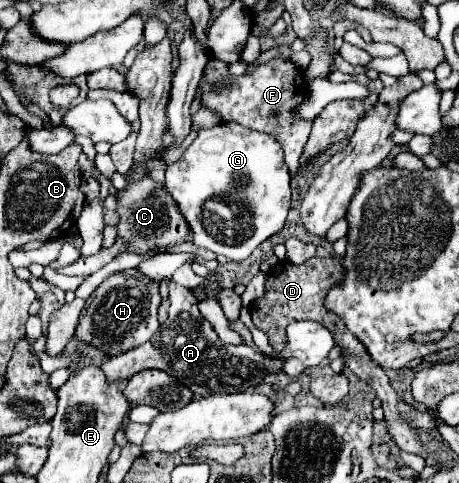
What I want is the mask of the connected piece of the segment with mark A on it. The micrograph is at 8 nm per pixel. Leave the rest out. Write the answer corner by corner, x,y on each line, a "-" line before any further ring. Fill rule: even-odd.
174,281
170,287
170,309
166,323
160,325
156,335
148,339
148,343
134,347
122,355
108,357
102,365
102,371
108,379
130,379
136,371
144,369
160,369
168,375
174,375
188,389
194,391
196,397
208,397
216,393
238,393
248,391
248,387
258,385
264,377
272,373
282,373
282,359
278,355
266,355
250,345
228,345
222,343
212,325
200,315
198,299
194,293

